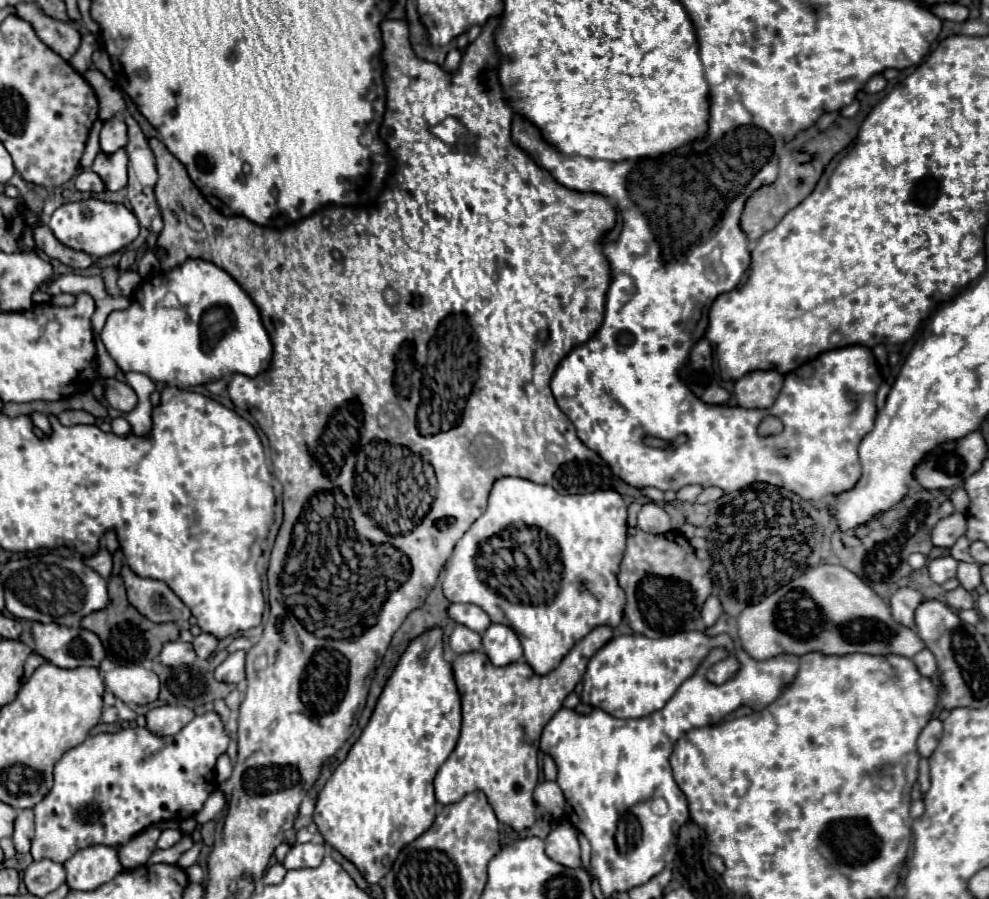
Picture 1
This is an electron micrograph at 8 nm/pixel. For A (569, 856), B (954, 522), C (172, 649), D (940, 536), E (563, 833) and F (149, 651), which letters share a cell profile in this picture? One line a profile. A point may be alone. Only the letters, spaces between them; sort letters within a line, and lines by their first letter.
A E
B D
C
F

